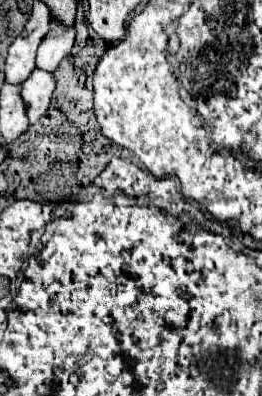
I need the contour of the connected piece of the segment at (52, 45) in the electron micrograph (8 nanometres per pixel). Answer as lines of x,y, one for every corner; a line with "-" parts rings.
51,23
49,33
45,35
43,43
37,49
37,67
47,73
55,73
59,63
71,53
75,39
75,29
65,29
59,23

